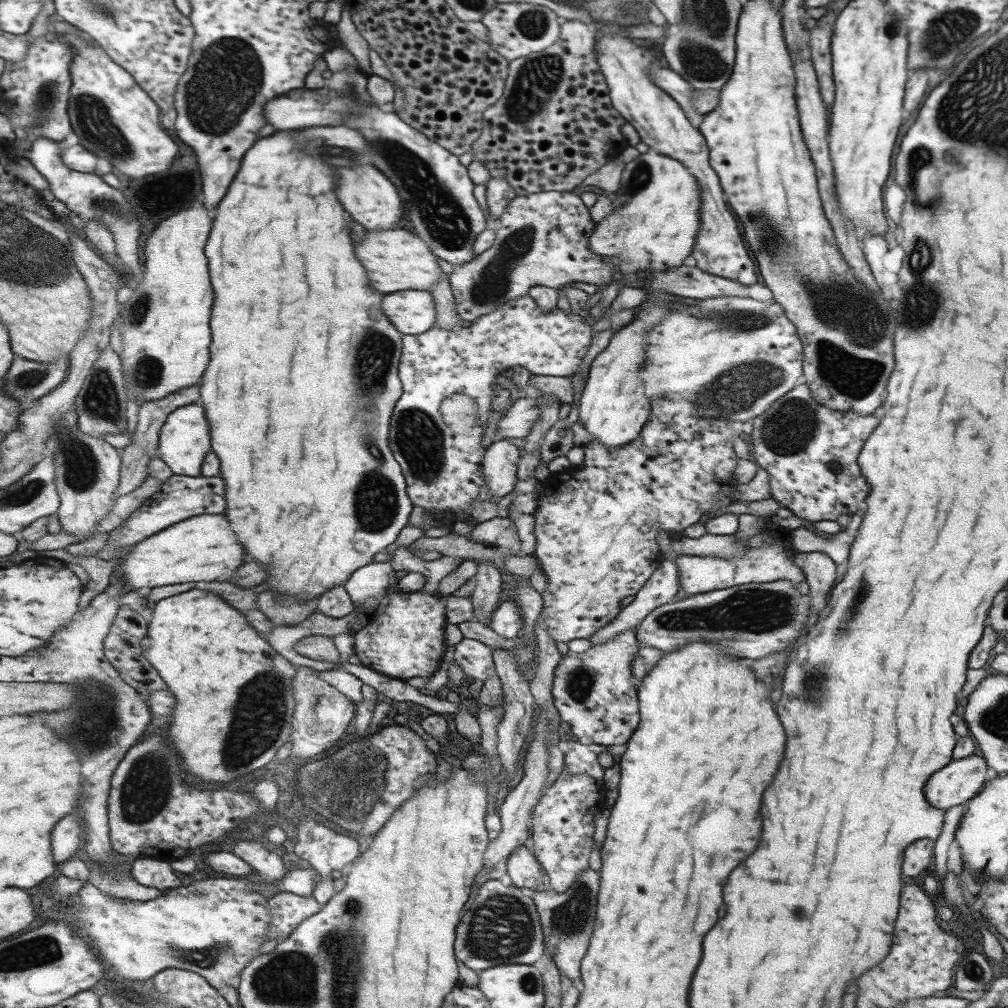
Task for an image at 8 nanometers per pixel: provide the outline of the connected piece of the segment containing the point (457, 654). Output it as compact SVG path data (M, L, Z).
M463 638L452 647L454 661L462 668L467 680L472 684L482 684L497 674L495 670L495 653L490 647L476 639Z

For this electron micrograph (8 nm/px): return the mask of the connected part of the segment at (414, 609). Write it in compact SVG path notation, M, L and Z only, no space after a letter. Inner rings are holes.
M423 588L406 593L400 590L386 592L356 606L358 621L352 634L355 637L355 654L362 665L404 681L416 676L431 677L438 670L446 652L446 608L441 597Z

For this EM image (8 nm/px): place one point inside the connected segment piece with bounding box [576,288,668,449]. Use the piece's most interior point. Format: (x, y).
(613, 409)

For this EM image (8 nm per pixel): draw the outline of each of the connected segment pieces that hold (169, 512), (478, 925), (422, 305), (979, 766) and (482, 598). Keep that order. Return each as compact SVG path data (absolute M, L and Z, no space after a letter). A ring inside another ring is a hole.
M175 474L165 481L163 489L154 493L148 502L140 504L132 515L124 522L124 534L118 539L118 548L135 546L146 540L149 536L156 535L174 526L178 522L184 522L198 514L220 514L226 510L226 482L220 476L206 478L206 475L191 477Z
M495 879L484 882L464 916L456 928L456 958L472 970L479 972L510 964L532 965L544 954L536 906L532 898L522 894L520 887L504 886Z
M429 290L384 294L383 312L404 335L423 334L436 326L436 303Z
M964 757L948 763L948 768L936 770L924 787L930 805L945 811L958 804L967 804L986 786L988 768L985 758Z
M479 561L477 564L476 587L470 596L473 602L473 618L490 626L492 613L500 604L502 576L491 561Z

